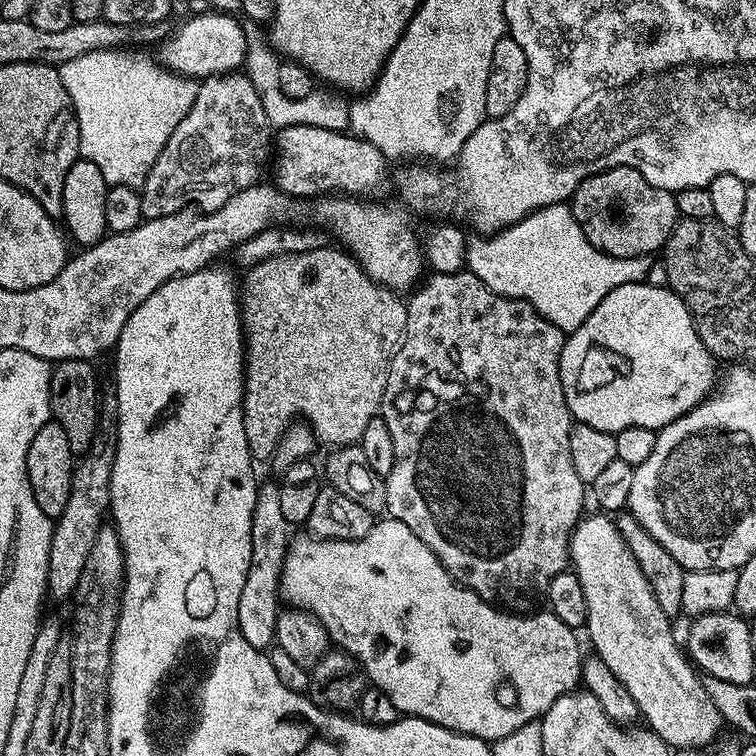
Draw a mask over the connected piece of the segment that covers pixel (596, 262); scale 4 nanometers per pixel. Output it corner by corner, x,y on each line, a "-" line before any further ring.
567,203
551,204
531,212
516,224
491,234
476,234
465,246
465,265
494,294
524,300
558,330
571,334
594,314
598,302
618,286
643,284
654,261
652,256
618,258
598,250
582,234

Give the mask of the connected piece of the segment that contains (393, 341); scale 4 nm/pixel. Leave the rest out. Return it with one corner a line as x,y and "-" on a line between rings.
323,246
304,253
282,253
280,256
258,262
243,273
244,280
242,276
242,287
238,292
240,322
244,329
244,417
242,426
246,430
246,442
253,461
268,462
271,460
279,440
284,438
288,432
286,431
288,423
295,416
305,416
309,426
312,427
313,434
322,443
332,444
328,446
355,445
362,438
362,430
366,430
366,425
377,419
380,403
386,390
388,367
392,364
392,356
399,348
400,341
404,339
408,305
402,299
401,293
391,292
386,286
371,280
351,254
339,247
336,248

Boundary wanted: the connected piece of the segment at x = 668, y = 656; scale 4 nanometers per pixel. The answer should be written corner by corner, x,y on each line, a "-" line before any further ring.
608,514
595,515
585,515
580,520
576,529
572,531
571,542
568,543
568,555
570,557
571,567
576,573
578,582
582,582
582,592
586,594
586,633
588,632
588,640
592,643
591,651
595,655
600,656
602,662
606,662
606,666
610,666
611,672
618,677
618,682
622,682
622,686
626,686
626,690
630,690
630,698
634,698
643,723
651,728
654,734
658,734
658,738
665,740
669,748
679,750
682,748
701,748
709,745
713,741
711,739
717,734
718,728
721,728
722,721
718,710
714,706
714,702
710,702
710,694
706,694
704,681
698,675
697,669
694,667
692,661
688,659
685,649
681,645
680,648
676,645
676,640
672,637
673,621
662,610
662,606
658,606
658,601
654,598
654,590
650,590
650,586
646,582
646,574
642,574
642,570
638,570
638,562
634,562
634,554
630,554
630,546
626,546
626,542
622,542
622,534
618,534
615,519

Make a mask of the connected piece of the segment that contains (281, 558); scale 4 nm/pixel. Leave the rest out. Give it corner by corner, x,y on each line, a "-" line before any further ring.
276,482
269,483
261,483
256,490
250,522
250,570
246,570
246,582
242,585
242,594
238,598
238,626
242,630
242,638
246,638
250,646
261,650
271,649
276,639
276,623
278,614
282,611
280,579
290,543
290,525
282,514
278,498
280,485

